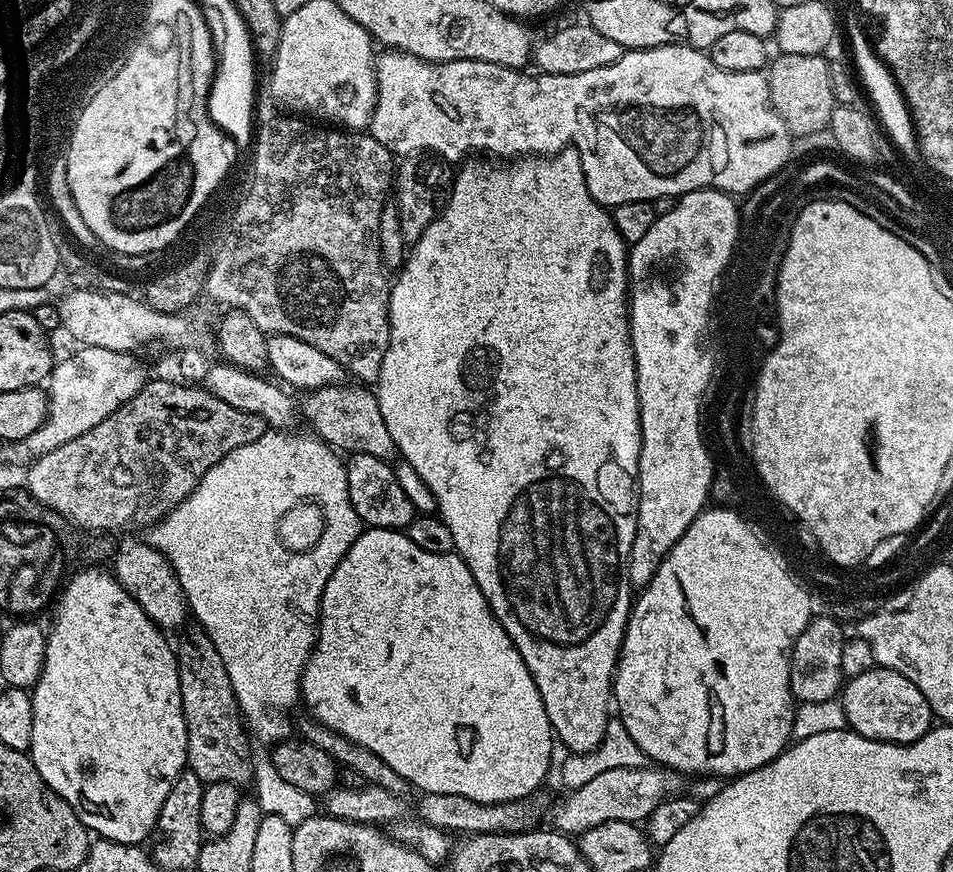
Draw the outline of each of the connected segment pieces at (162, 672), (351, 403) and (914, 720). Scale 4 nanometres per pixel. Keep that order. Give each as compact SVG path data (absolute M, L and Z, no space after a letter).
M88 566L80 572L72 581L65 583L63 585L62 591L59 593L58 602L60 600L60 605L56 608L56 617L52 620L52 629L49 627L47 629L46 635L48 641L46 642L46 658L44 659L44 673L38 678L36 687L31 689L32 694L32 705L34 706L34 726L32 727L32 746L30 749L30 755L34 766L38 770L38 774L42 774L42 778L48 785L56 791L66 803L73 808L78 814L78 818L85 826L88 827L89 833L95 834L97 837L113 840L114 842L122 842L123 844L139 844L143 845L145 843L144 839L148 835L153 835L156 819L158 814L162 810L162 802L166 802L166 794L170 794L170 786L174 786L174 782L180 775L186 770L186 765L188 763L188 743L186 742L186 722L184 721L184 715L182 714L182 694L180 693L180 679L178 678L178 666L176 665L176 653L174 651L173 645L168 645L169 638L161 628L153 622L150 617L147 616L146 611L143 610L142 606L133 598L130 593L119 583L115 575L111 571L105 570L100 566Z
M338 383L311 389L302 400L303 419L305 416L312 423L311 431L325 444L341 453L374 454L374 458L391 461L397 455L396 443L390 438L390 430L386 430L386 422L382 422L382 410L375 395L364 386L344 387L343 383Z
M874 667L866 674L851 677L843 685L838 699L845 710L847 727L871 740L884 740L887 744L909 744L926 735L933 727L934 717L930 702L902 674L889 668Z

